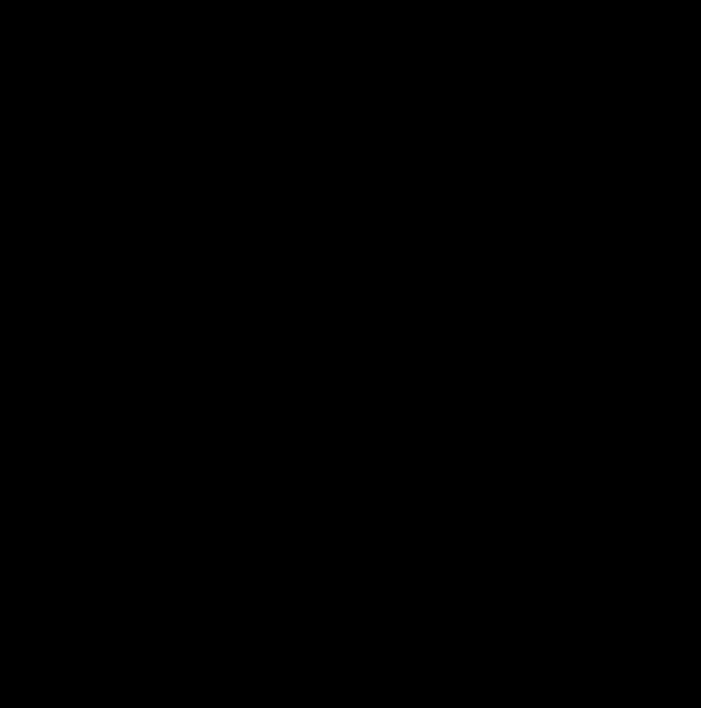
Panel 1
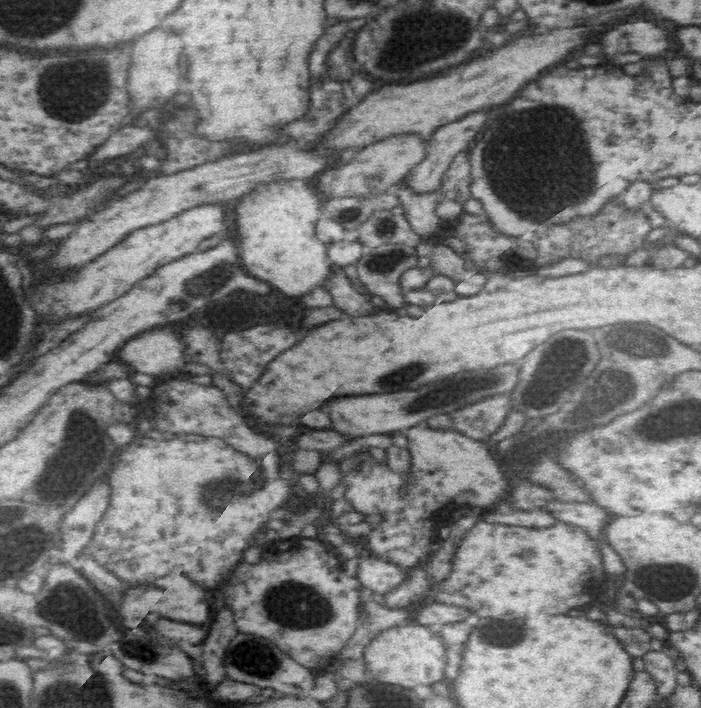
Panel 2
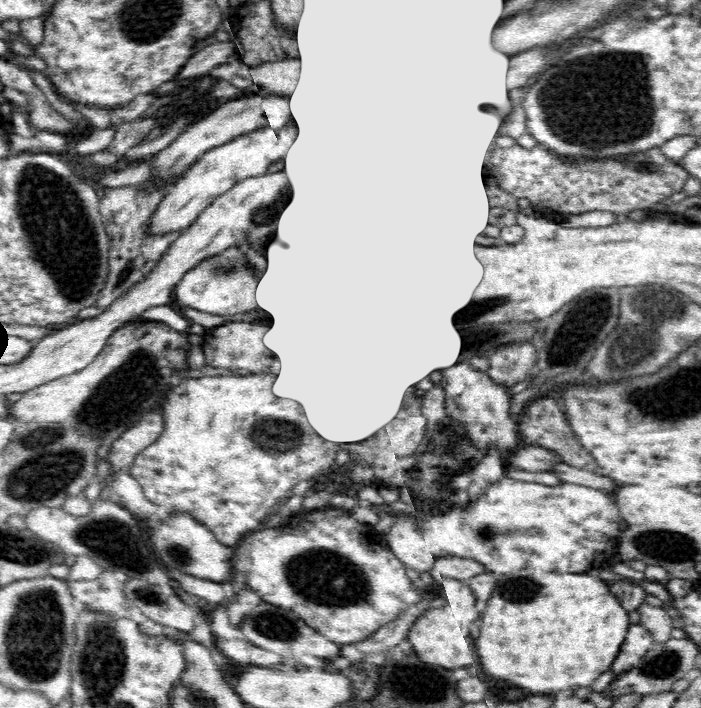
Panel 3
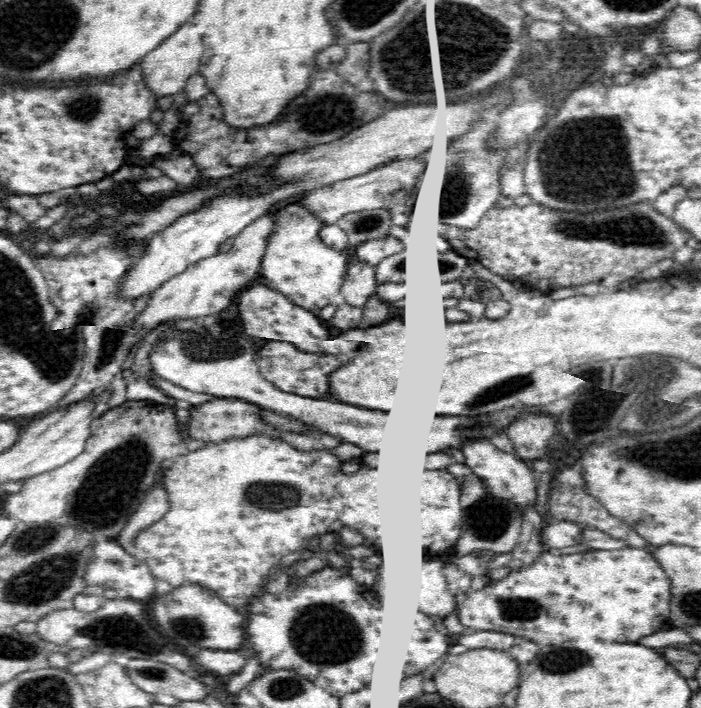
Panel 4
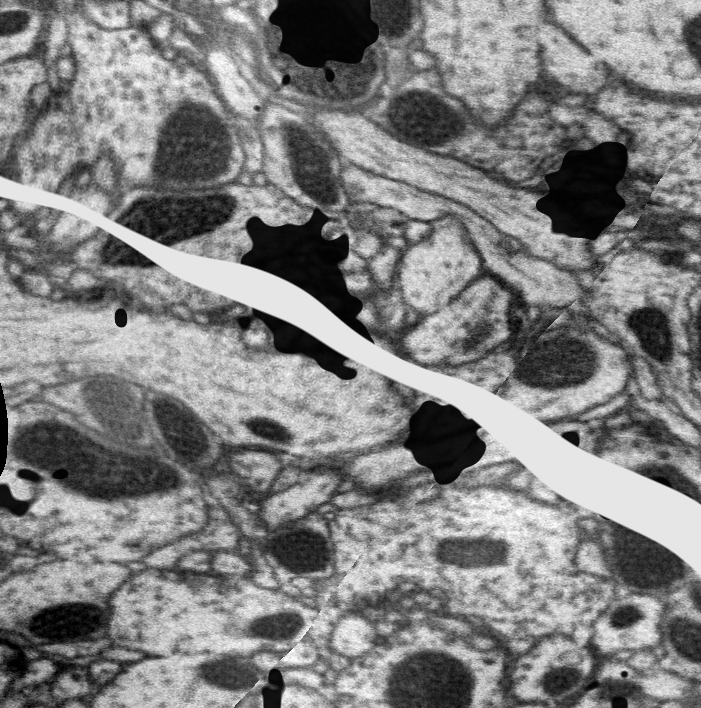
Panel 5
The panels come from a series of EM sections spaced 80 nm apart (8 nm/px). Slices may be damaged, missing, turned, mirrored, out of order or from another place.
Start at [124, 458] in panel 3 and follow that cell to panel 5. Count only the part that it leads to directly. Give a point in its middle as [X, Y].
[589, 557]

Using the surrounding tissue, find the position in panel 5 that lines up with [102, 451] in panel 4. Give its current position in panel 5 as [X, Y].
[678, 469]

